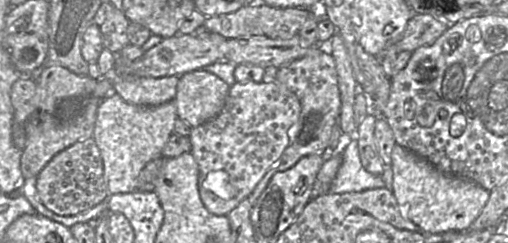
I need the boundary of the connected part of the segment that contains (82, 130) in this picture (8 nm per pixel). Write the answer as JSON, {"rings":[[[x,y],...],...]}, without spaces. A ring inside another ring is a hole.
{"rings":[[[45,63],[40,77],[35,81],[32,113],[26,121],[26,144],[21,155],[21,172],[25,179],[36,177],[61,151],[76,142],[92,138],[97,108],[104,99],[93,96],[98,80],[88,75],[77,75],[60,65]],[[67,98],[83,99],[85,105],[70,119],[60,120],[55,116],[55,111],[57,105]]]}

